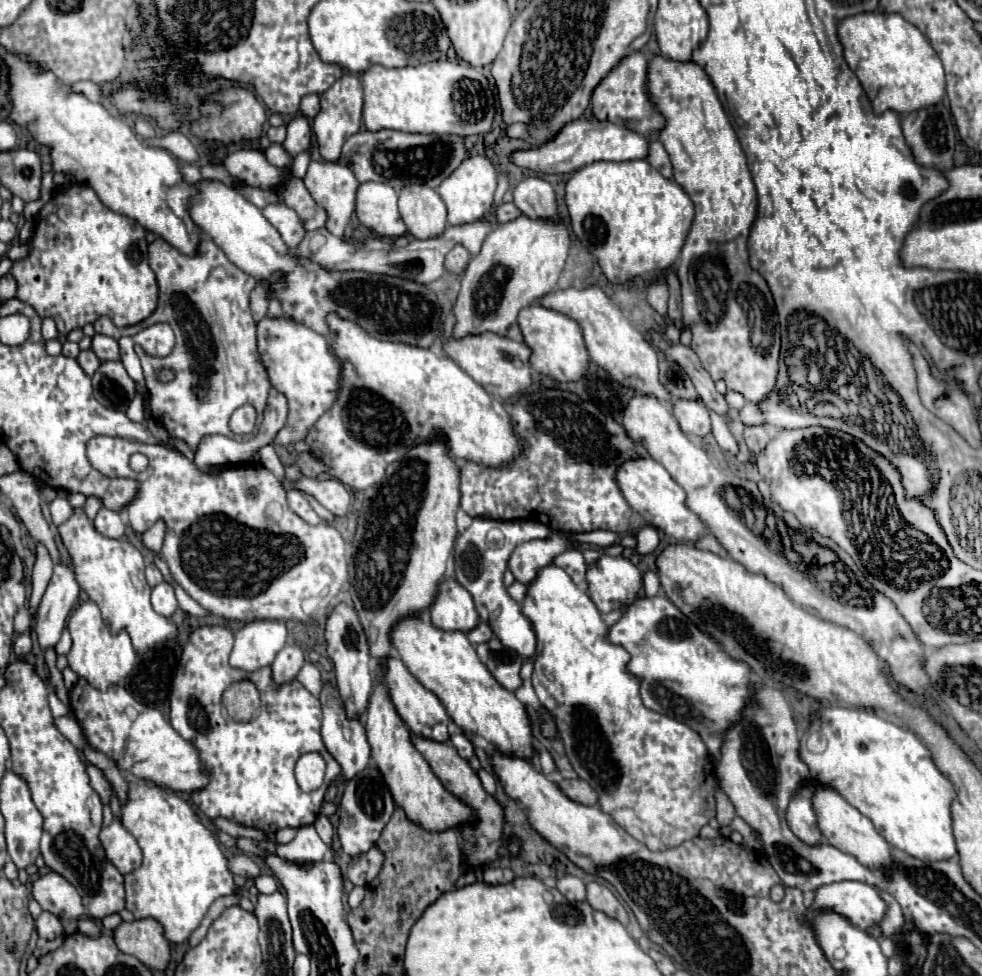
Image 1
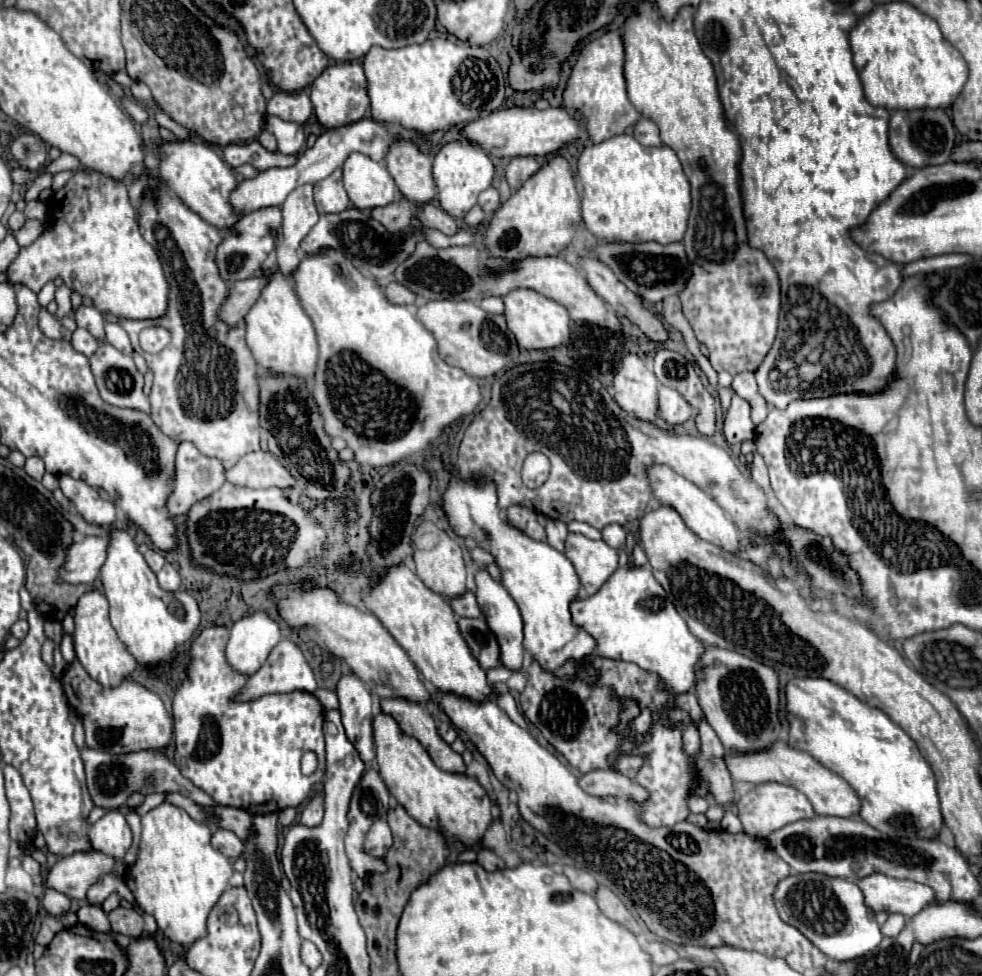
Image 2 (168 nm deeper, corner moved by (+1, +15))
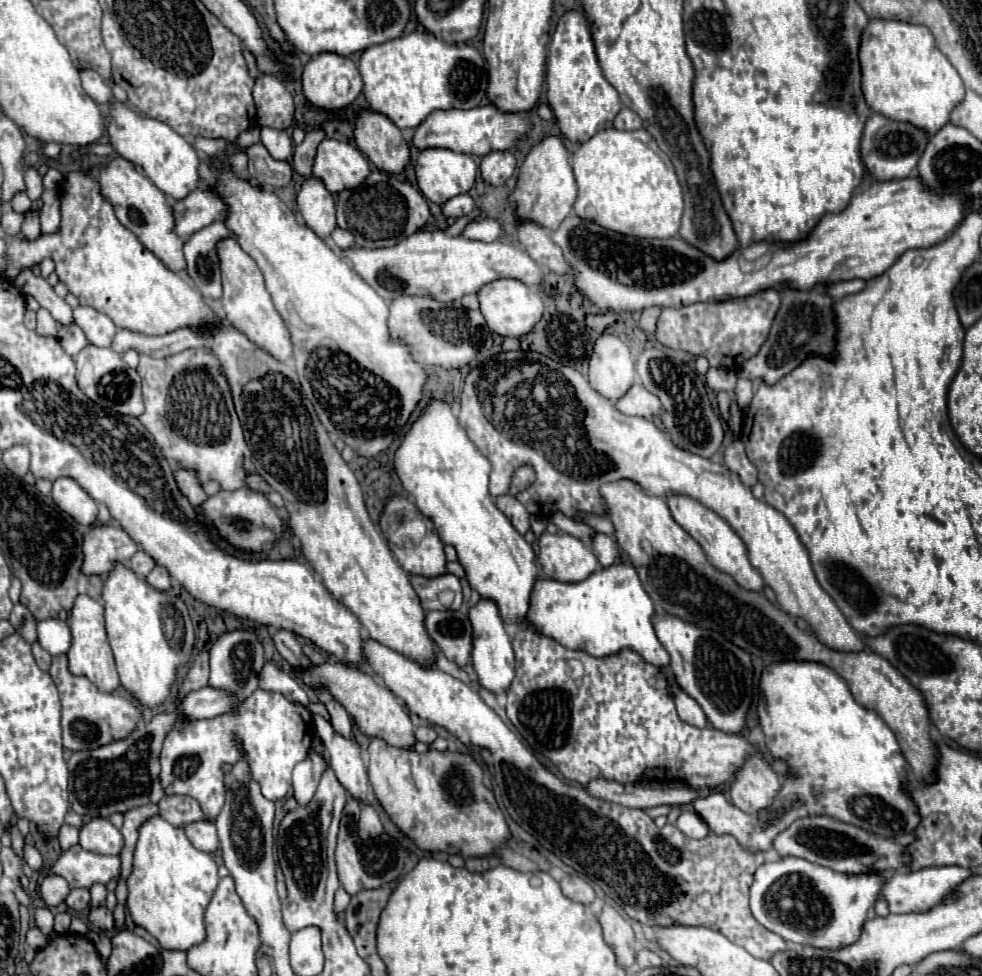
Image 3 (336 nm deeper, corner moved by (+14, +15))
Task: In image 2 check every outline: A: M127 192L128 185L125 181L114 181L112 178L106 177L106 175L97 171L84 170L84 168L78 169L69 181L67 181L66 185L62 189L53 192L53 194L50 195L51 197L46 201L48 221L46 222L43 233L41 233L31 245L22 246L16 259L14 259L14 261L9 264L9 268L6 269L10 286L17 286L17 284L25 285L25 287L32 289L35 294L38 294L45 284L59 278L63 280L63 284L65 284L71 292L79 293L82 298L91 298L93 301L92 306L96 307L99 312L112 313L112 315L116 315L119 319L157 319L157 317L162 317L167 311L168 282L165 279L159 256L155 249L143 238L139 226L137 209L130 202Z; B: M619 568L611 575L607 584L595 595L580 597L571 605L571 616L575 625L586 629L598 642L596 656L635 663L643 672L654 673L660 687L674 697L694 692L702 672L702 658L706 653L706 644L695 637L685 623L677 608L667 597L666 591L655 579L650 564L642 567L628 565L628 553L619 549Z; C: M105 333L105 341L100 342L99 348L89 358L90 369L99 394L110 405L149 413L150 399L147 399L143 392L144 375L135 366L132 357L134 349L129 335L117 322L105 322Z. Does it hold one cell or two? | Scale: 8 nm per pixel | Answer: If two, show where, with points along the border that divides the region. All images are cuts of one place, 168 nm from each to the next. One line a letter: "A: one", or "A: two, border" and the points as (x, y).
A: one
B: one
C: two, border (104, 341), (118, 349), (131, 356)

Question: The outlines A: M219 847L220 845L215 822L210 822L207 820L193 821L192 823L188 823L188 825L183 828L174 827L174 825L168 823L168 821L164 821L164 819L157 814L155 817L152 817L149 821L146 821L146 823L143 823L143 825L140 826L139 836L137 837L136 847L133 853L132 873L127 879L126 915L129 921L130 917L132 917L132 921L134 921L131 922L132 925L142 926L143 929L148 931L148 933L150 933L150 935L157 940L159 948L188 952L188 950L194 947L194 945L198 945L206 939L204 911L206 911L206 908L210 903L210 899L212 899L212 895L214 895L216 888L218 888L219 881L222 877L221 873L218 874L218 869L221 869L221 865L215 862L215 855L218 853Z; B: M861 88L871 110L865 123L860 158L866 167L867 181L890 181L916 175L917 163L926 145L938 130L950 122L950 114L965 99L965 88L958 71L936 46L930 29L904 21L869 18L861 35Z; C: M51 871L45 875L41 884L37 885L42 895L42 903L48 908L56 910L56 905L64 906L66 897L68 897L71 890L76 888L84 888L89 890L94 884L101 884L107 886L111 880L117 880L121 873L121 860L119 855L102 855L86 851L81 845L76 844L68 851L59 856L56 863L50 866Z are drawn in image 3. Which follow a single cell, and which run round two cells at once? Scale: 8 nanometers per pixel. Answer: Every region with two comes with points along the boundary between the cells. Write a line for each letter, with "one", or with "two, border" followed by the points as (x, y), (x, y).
A: two, border (183, 828), (187, 838), (197, 848), (214, 855)
B: two, border (871, 112), (875, 111), (883, 114), (892, 120), (909, 122), (921, 128), (929, 136)
C: two, border (50, 872), (62, 876), (68, 882), (71, 889)

